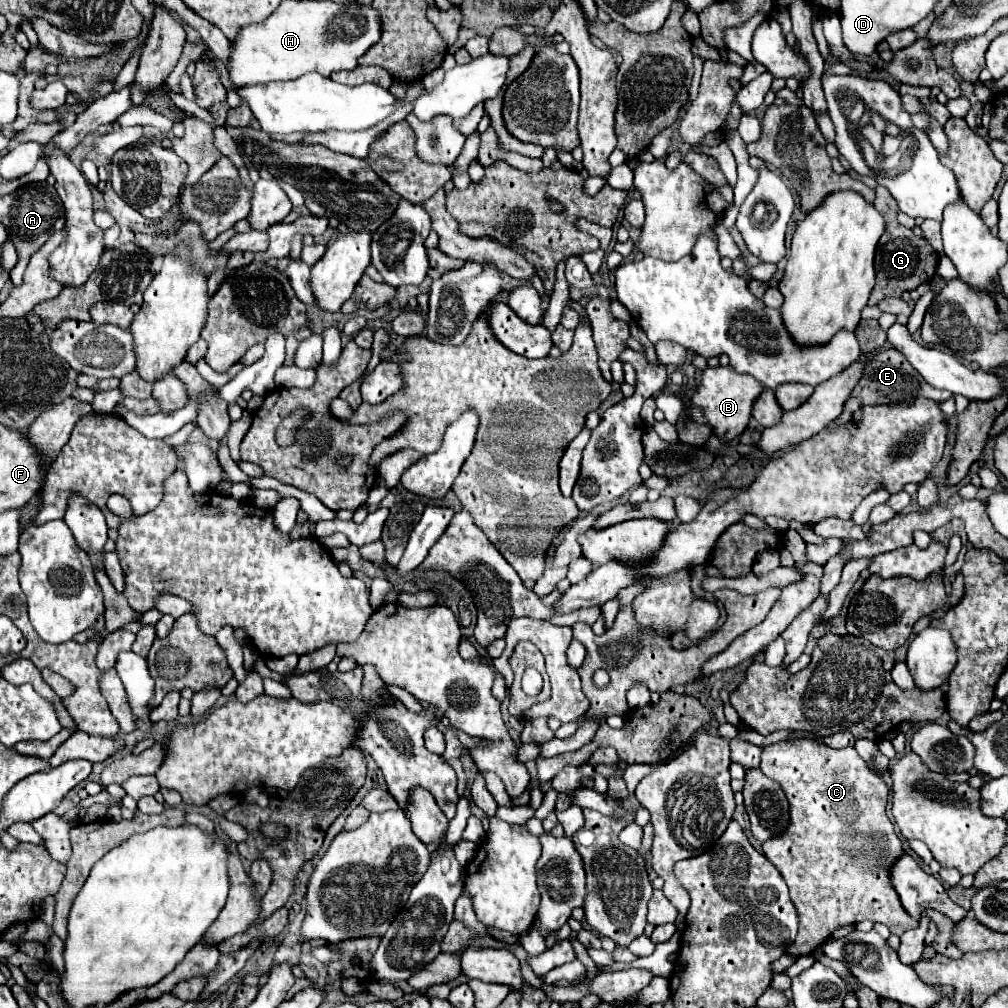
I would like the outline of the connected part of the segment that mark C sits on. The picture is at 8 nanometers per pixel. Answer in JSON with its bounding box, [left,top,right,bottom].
[761,739,919,957]

